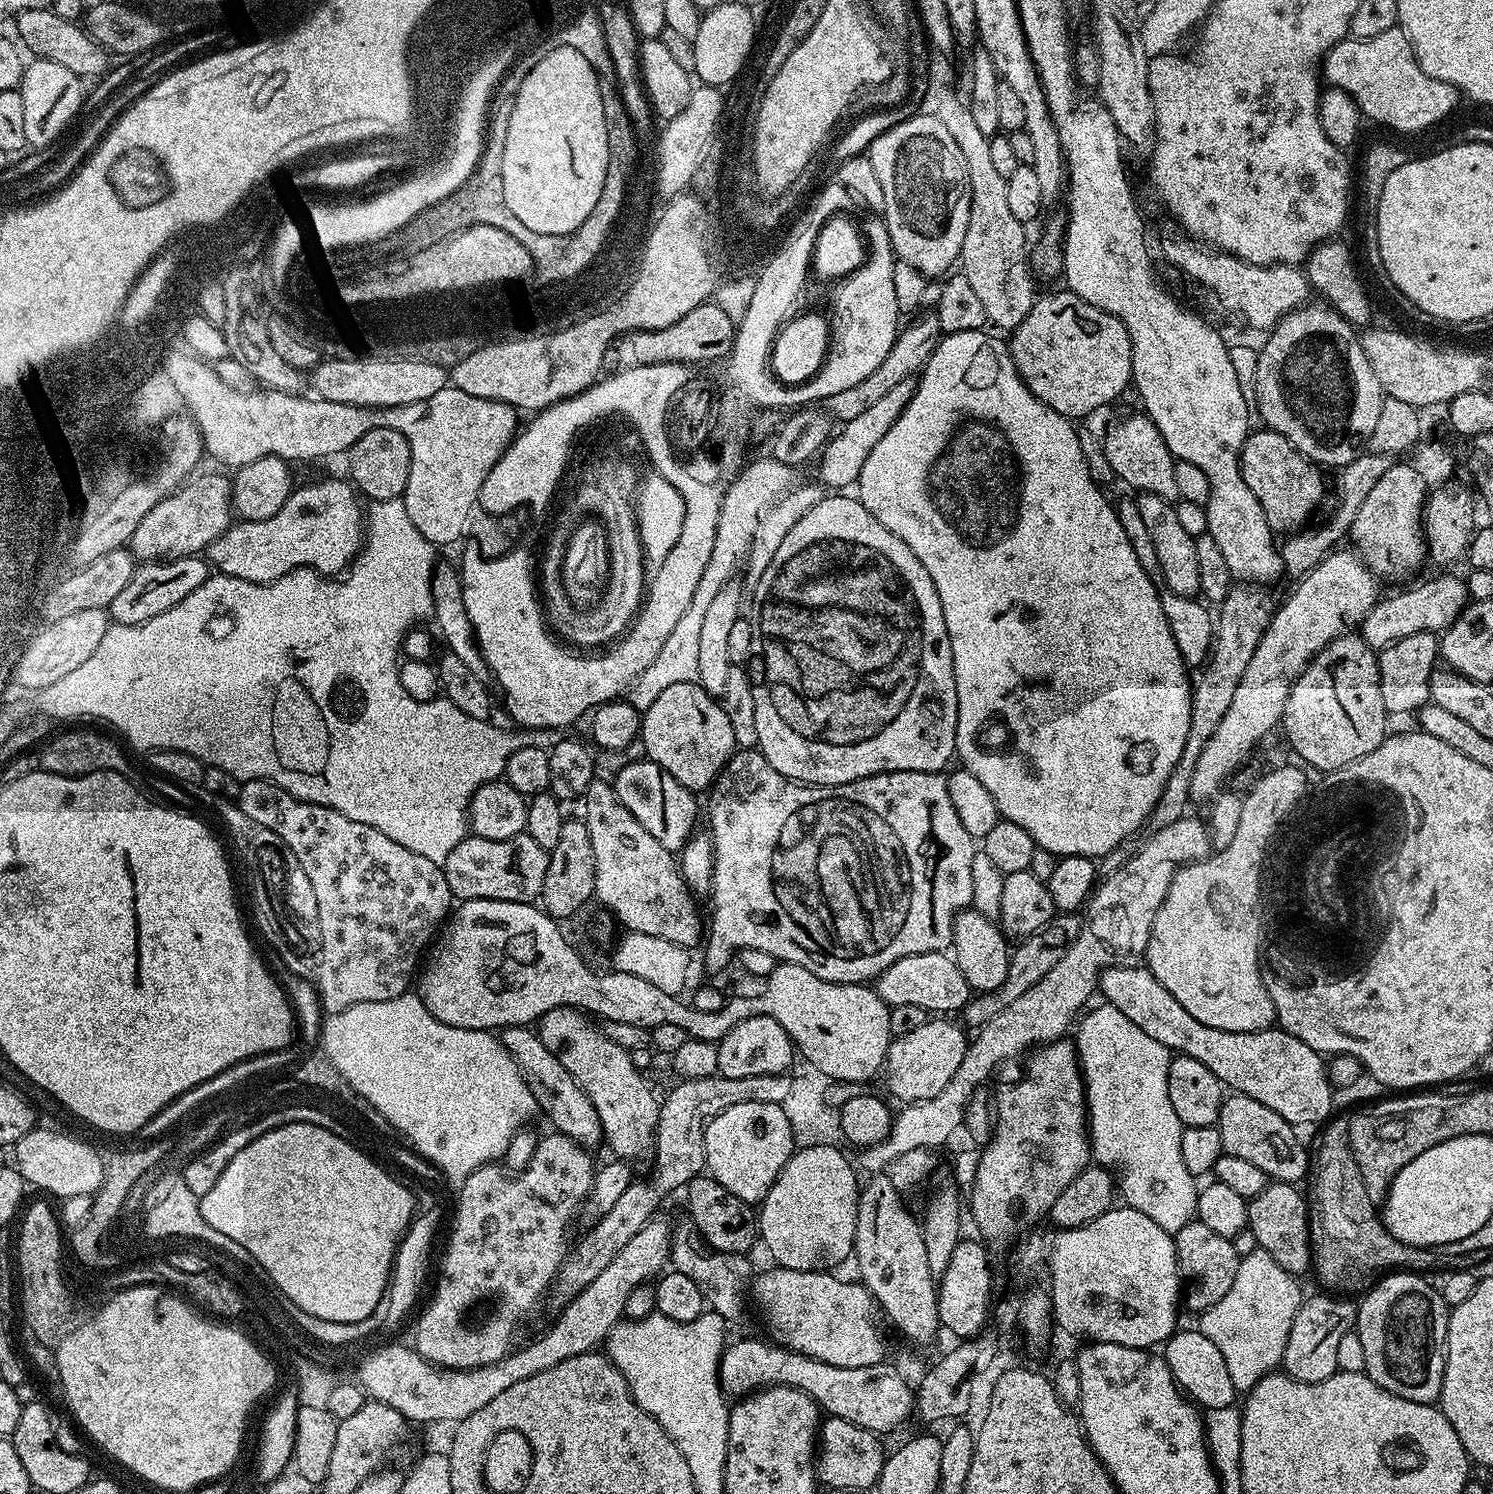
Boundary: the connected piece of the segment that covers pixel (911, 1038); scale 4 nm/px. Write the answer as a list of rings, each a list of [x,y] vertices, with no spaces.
[[[930,1018],[911,1034],[902,1034],[893,1039],[888,1048],[886,1077],[888,1076],[889,1090],[900,1102],[925,1100],[934,1098],[934,1094],[942,1094],[950,1078],[954,1078],[962,1066],[962,1060],[970,1046],[970,1036],[967,1036],[969,1033],[959,1023],[956,1025],[952,1020],[955,1019]]]

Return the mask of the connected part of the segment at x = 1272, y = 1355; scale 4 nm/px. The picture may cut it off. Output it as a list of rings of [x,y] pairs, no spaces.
[[[1256,1248],[1254,1254],[1241,1256],[1238,1274],[1234,1274],[1234,1283],[1230,1290],[1226,1290],[1226,1295],[1220,1301],[1214,1302],[1214,1306],[1199,1313],[1198,1329],[1218,1346],[1237,1393],[1247,1394],[1262,1377],[1277,1371],[1283,1365],[1290,1326],[1294,1326],[1294,1318],[1302,1303],[1300,1284],[1296,1280],[1299,1279],[1293,1273],[1282,1270],[1282,1266],[1278,1266],[1278,1262],[1274,1262],[1274,1258],[1266,1254],[1266,1250]]]

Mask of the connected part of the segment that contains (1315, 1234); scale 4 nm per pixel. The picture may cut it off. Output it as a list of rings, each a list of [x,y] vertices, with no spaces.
[[[1347,1119],[1327,1121],[1324,1133],[1320,1141],[1310,1152],[1310,1181],[1312,1185],[1306,1188],[1308,1201],[1308,1237],[1312,1239],[1312,1264],[1316,1276],[1321,1282],[1330,1287],[1327,1289],[1343,1292],[1352,1290],[1363,1291],[1367,1286],[1377,1283],[1381,1274],[1389,1270],[1407,1270],[1413,1274],[1428,1274],[1431,1268],[1444,1268],[1443,1270],[1455,1270],[1468,1268],[1469,1257],[1454,1257],[1442,1254],[1439,1250],[1415,1248],[1409,1244],[1403,1244],[1398,1238],[1394,1238],[1384,1227],[1381,1213],[1372,1205],[1372,1196],[1368,1193],[1366,1177],[1362,1175],[1356,1165],[1355,1156],[1352,1153],[1351,1142],[1348,1137],[1349,1121]]]

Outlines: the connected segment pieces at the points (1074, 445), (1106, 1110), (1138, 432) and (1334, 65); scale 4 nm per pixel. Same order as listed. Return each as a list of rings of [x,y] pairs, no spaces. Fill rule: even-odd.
[[[988,330],[949,332],[936,345],[936,349],[932,351],[932,356],[924,363],[924,367],[919,373],[916,389],[906,406],[906,410],[902,410],[898,422],[894,422],[894,426],[890,426],[890,430],[886,430],[882,442],[878,442],[878,446],[874,446],[874,450],[870,450],[870,458],[866,458],[866,466],[862,466],[862,474],[858,481],[858,489],[860,488],[858,499],[863,508],[870,510],[870,514],[874,514],[874,518],[878,518],[878,522],[882,522],[882,526],[886,526],[886,530],[890,530],[898,538],[902,538],[902,542],[906,542],[906,546],[910,546],[910,550],[914,550],[914,558],[918,558],[918,562],[922,562],[922,566],[926,566],[926,574],[930,574],[930,578],[938,590],[938,598],[942,602],[942,614],[946,618],[946,630],[950,638],[950,654],[954,662],[954,682],[958,690],[956,756],[960,760],[959,763],[970,774],[974,774],[974,778],[978,778],[978,782],[982,782],[982,786],[986,786],[986,790],[990,792],[990,798],[994,798],[1001,817],[1014,822],[1014,826],[1022,826],[1022,830],[1026,830],[1026,834],[1030,834],[1030,838],[1034,838],[1037,848],[1045,848],[1047,852],[1053,852],[1057,858],[1062,856],[1102,858],[1106,853],[1113,852],[1128,842],[1124,840],[1130,839],[1143,824],[1149,823],[1154,806],[1158,802],[1158,798],[1162,798],[1162,790],[1166,786],[1174,766],[1178,766],[1178,758],[1182,758],[1182,746],[1186,746],[1186,734],[1190,734],[1190,708],[1194,684],[1191,679],[1188,681],[1189,665],[1184,663],[1182,654],[1178,650],[1178,642],[1174,642],[1174,634],[1170,634],[1166,614],[1162,614],[1162,602],[1160,601],[1160,592],[1156,588],[1157,585],[1138,563],[1138,557],[1134,554],[1134,549],[1130,547],[1130,538],[1126,538],[1126,530],[1122,530],[1122,522],[1117,509],[1113,505],[1112,508],[1108,505],[1107,498],[1100,493],[1103,492],[1101,485],[1092,481],[1087,472],[1087,459],[1083,457],[1082,448],[1079,446],[1077,425],[1072,425],[1075,423],[1069,417],[1058,414],[1058,410],[1050,410],[1050,406],[1046,406],[1038,398],[1034,398],[1034,394],[1030,394],[1030,390],[1016,373],[1009,345],[1005,341],[1003,344],[998,337],[991,336],[991,334],[996,335]]]
[[[1107,1002],[1101,1003],[1097,1012],[1085,1015],[1075,1029],[1074,1043],[1080,1057],[1080,1070],[1084,1074],[1084,1099],[1088,1105],[1086,1127],[1090,1133],[1090,1156],[1101,1168],[1111,1169],[1116,1164],[1118,1188],[1124,1192],[1123,1203],[1146,1214],[1150,1222],[1162,1226],[1162,1230],[1175,1233],[1182,1226],[1193,1223],[1196,1215],[1197,1181],[1182,1162],[1182,1134],[1184,1124],[1170,1106],[1168,1089],[1168,1062],[1170,1050],[1162,1042],[1154,1042],[1150,1034],[1138,1030],[1122,1010]]]
[[[1146,414],[1140,416],[1124,416],[1116,424],[1116,429],[1103,437],[1103,446],[1106,458],[1117,481],[1129,484],[1140,494],[1154,494],[1162,498],[1167,504],[1175,505],[1180,499],[1178,481],[1174,479],[1176,460],[1162,434],[1156,429],[1156,423]]]
[[[1397,26],[1377,34],[1375,38],[1358,40],[1345,38],[1330,49],[1322,61],[1322,76],[1331,87],[1346,90],[1350,98],[1360,107],[1361,117],[1373,120],[1376,124],[1385,124],[1396,132],[1420,132],[1439,120],[1444,120],[1456,108],[1456,103],[1462,100],[1461,93],[1454,86],[1442,82],[1438,78],[1430,78],[1422,66],[1418,66],[1418,58],[1406,38],[1406,34]]]

